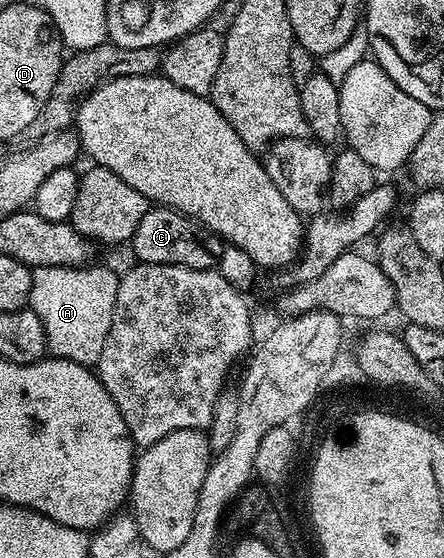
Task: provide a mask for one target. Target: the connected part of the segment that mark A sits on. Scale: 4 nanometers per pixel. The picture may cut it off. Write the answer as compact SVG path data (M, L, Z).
M95 264L77 267L39 267L32 274L31 294L29 305L33 312L43 323L46 349L50 355L58 359L73 360L85 367L94 367L102 356L103 345L107 334L117 315L114 310L118 296L120 277L118 273Z

